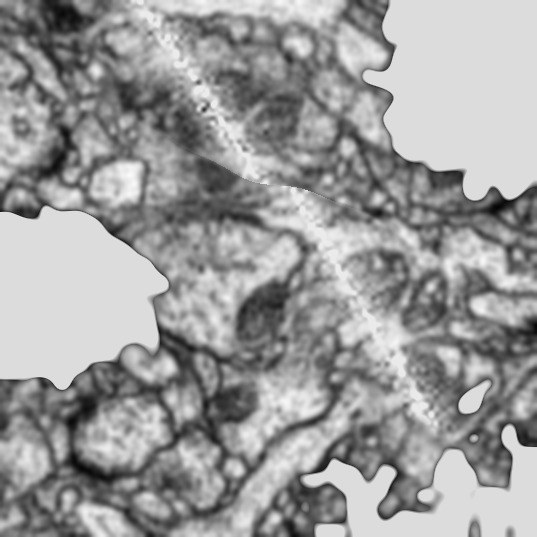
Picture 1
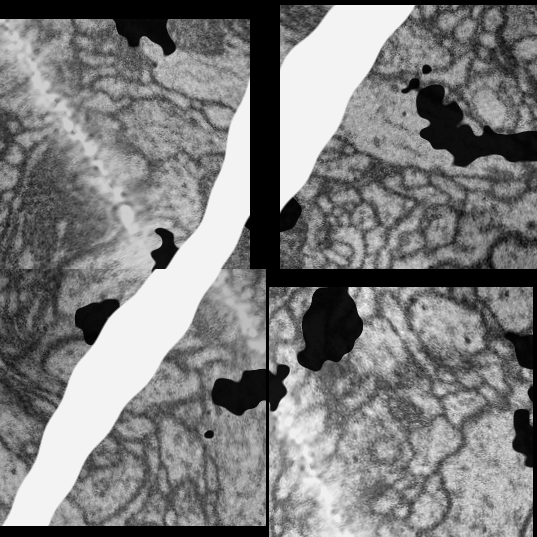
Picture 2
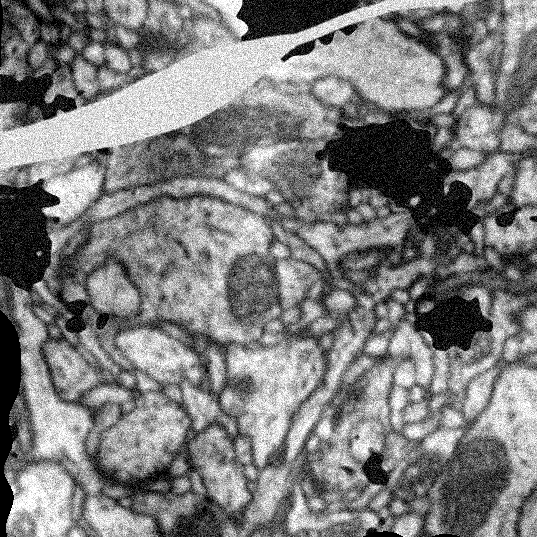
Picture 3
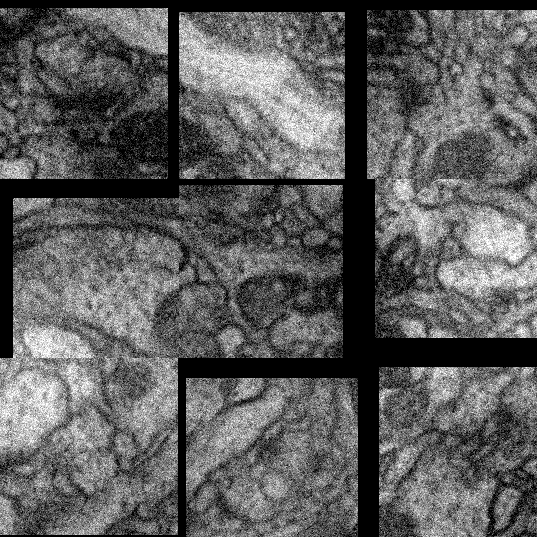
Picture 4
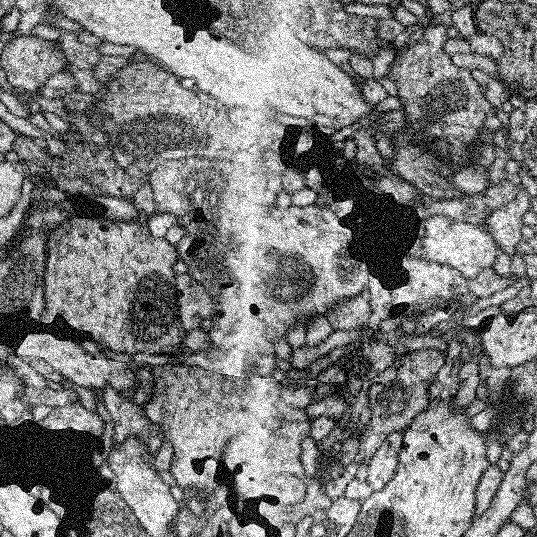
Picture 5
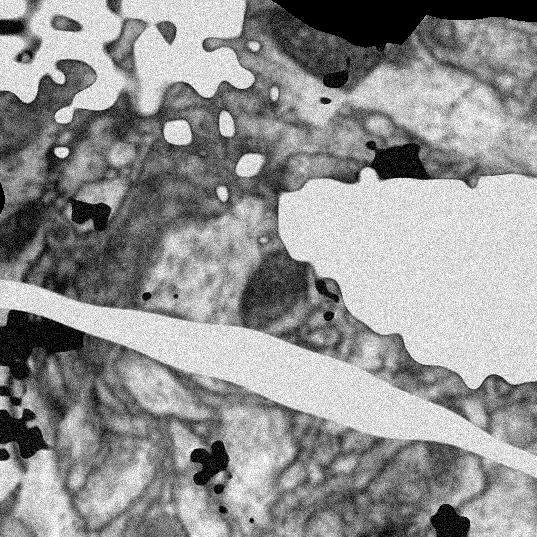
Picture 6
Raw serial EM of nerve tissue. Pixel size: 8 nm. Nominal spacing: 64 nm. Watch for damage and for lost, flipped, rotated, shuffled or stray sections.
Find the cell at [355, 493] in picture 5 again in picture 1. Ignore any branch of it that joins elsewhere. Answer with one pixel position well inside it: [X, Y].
[425, 454]

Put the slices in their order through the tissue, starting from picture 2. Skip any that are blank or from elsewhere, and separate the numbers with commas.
2, 6, 5, 3, 4, 1

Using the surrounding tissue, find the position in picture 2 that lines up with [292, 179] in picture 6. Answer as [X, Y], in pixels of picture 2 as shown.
[160, 191]

